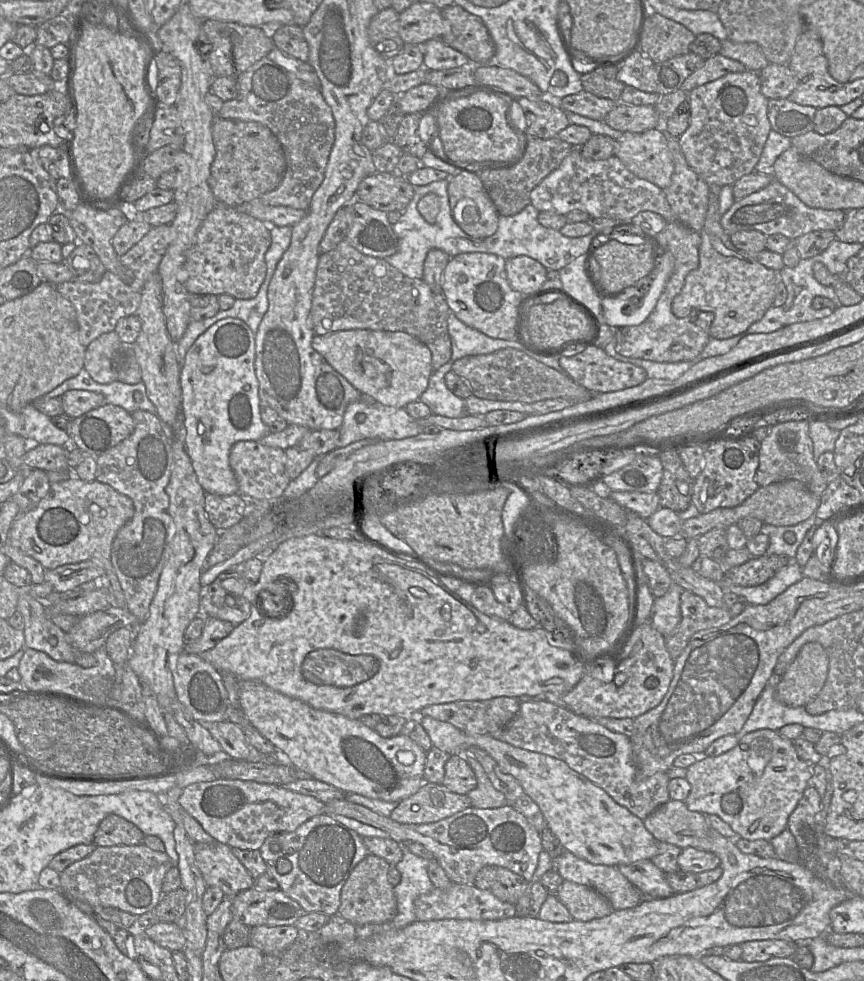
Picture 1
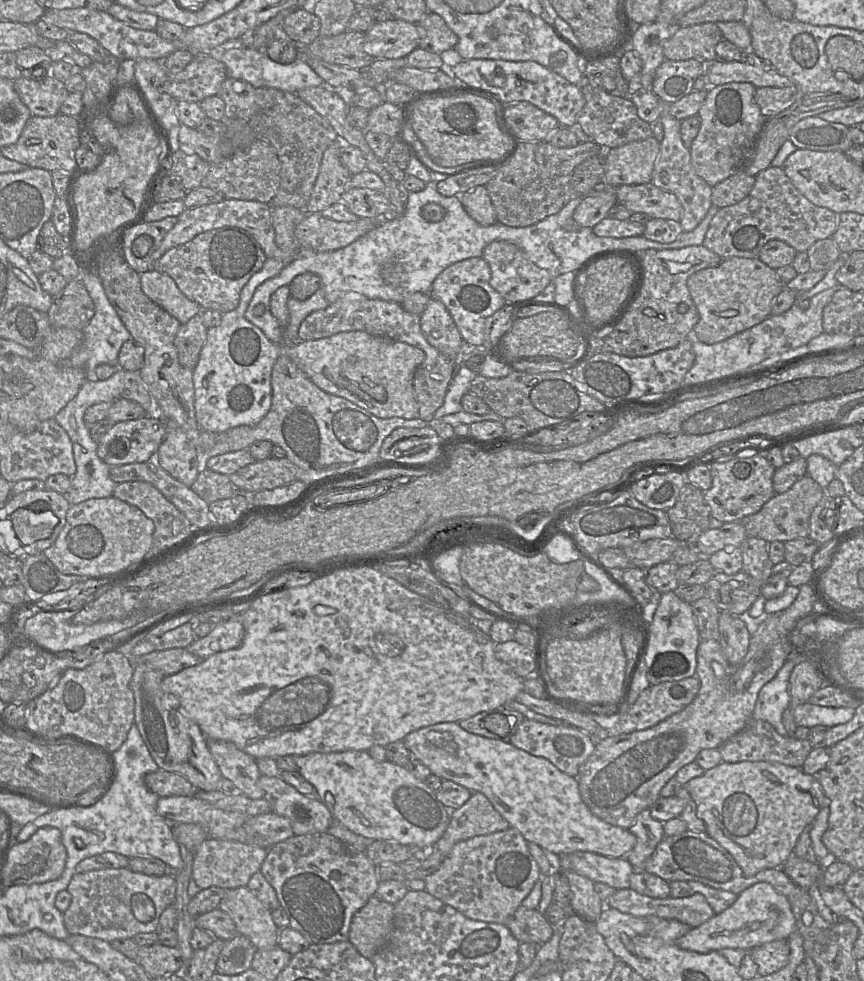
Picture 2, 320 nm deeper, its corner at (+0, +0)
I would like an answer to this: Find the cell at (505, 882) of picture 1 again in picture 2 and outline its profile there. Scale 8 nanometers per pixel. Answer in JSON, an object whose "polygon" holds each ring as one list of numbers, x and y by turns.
{"polygon":[[519,906,505,924,513,936,520,942,542,945,549,941,554,933,554,926,538,909]]}

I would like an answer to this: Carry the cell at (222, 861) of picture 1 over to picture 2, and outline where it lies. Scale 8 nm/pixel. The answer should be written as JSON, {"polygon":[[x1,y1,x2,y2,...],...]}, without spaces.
{"polygon":[[246,887,226,889,218,909,234,921,238,934,246,936,257,949,270,949,278,945,279,928,274,924,271,911]]}

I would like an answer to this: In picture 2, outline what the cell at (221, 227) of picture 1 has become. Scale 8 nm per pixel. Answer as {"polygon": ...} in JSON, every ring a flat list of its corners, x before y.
{"polygon":[[224,227,201,233,192,240,173,247,155,263,153,270,169,275,180,291,203,310,226,313,240,301,240,292,264,265,267,257,256,239,247,231]]}

